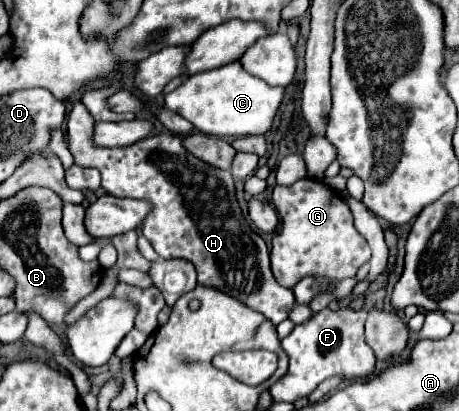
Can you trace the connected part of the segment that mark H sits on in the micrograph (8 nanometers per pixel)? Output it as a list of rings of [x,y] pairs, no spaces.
[[[74,99],[74,107],[68,113],[68,123],[66,123],[68,137],[70,137],[68,149],[74,157],[74,163],[80,167],[96,167],[102,175],[102,189],[106,193],[110,193],[114,197],[142,199],[152,205],[150,215],[146,215],[146,219],[142,221],[142,233],[152,243],[154,251],[162,259],[182,257],[182,259],[192,261],[198,271],[198,283],[226,291],[228,295],[240,299],[244,305],[262,313],[274,325],[282,323],[294,307],[294,293],[292,293],[292,289],[286,289],[276,283],[276,279],[270,271],[268,247],[260,235],[252,233],[252,229],[246,223],[242,209],[236,201],[236,187],[234,187],[232,173],[212,167],[212,165],[204,163],[202,159],[198,159],[196,155],[192,155],[184,147],[184,139],[170,133],[170,131],[162,131],[158,135],[148,137],[148,161],[146,161],[146,145],[144,143],[134,143],[134,145],[122,147],[122,149],[96,147],[92,143],[94,119],[92,117],[82,119],[82,113],[88,113],[88,109],[78,99]]]

